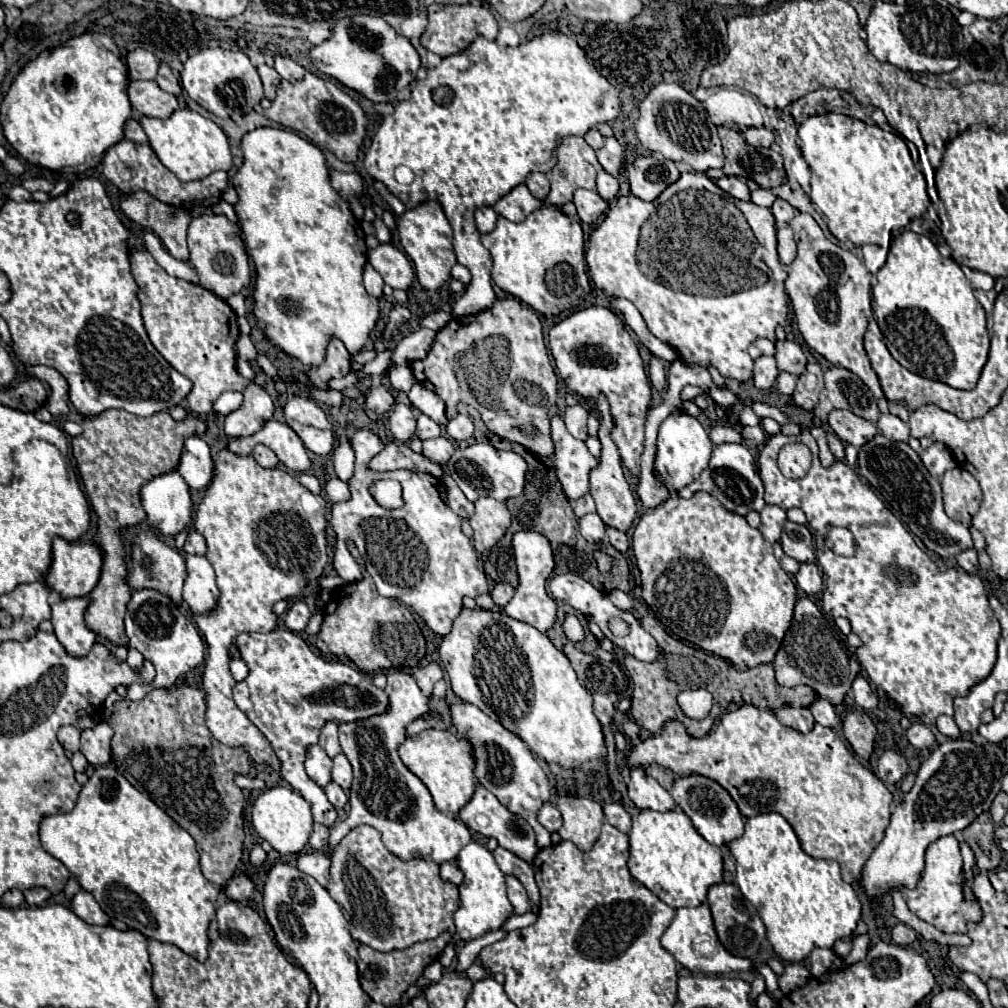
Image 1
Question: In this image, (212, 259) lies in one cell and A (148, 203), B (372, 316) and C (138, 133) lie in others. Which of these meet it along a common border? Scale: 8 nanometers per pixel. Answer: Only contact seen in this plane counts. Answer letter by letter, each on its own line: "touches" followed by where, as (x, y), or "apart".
A: touches (187, 241)
B: touches (242, 239)
C: apart

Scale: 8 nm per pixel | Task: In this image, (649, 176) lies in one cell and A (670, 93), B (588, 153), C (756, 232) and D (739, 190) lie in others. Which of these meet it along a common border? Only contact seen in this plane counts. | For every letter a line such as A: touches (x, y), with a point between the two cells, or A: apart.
A: touches (662, 155)
B: apart
C: touches (658, 196)
D: apart

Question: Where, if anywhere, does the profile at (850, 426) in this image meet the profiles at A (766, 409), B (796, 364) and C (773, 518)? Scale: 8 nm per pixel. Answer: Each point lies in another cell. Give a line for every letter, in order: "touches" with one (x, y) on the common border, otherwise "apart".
A: apart
B: apart
C: apart

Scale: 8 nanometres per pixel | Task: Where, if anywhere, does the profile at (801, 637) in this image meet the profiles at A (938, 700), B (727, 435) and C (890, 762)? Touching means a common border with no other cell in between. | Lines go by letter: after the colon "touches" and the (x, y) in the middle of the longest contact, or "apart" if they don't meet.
A: touches (825, 613)
B: apart
C: apart

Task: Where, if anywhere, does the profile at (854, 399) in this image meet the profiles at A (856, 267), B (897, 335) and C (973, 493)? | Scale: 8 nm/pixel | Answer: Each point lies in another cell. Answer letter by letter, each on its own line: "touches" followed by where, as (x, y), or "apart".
A: touches (859, 378)
B: apart
C: apart

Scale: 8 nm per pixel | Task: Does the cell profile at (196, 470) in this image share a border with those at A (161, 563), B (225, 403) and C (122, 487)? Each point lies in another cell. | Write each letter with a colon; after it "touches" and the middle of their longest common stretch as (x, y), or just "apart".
A: apart
B: apart
C: touches (183, 445)

